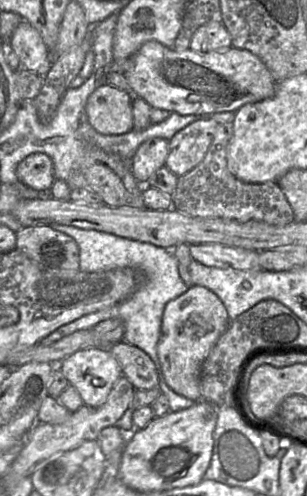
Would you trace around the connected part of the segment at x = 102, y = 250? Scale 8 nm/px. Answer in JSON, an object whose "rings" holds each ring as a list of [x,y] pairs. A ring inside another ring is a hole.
{"rings":[[[59,223],[48,225],[54,230],[74,238],[79,247],[80,271],[95,272],[117,268],[133,268],[142,275],[142,282],[137,290],[127,299],[60,326],[43,338],[39,344],[51,345],[76,331],[93,329],[104,320],[119,318],[124,324],[123,340],[145,351],[152,361],[154,361],[159,375],[158,387],[161,393],[165,394],[168,398],[170,411],[176,412],[193,406],[196,403],[195,401],[177,394],[168,386],[157,354],[157,345],[161,335],[162,317],[165,306],[168,302],[184,294],[189,289],[179,275],[178,261],[171,250],[95,229],[83,229]]]}

